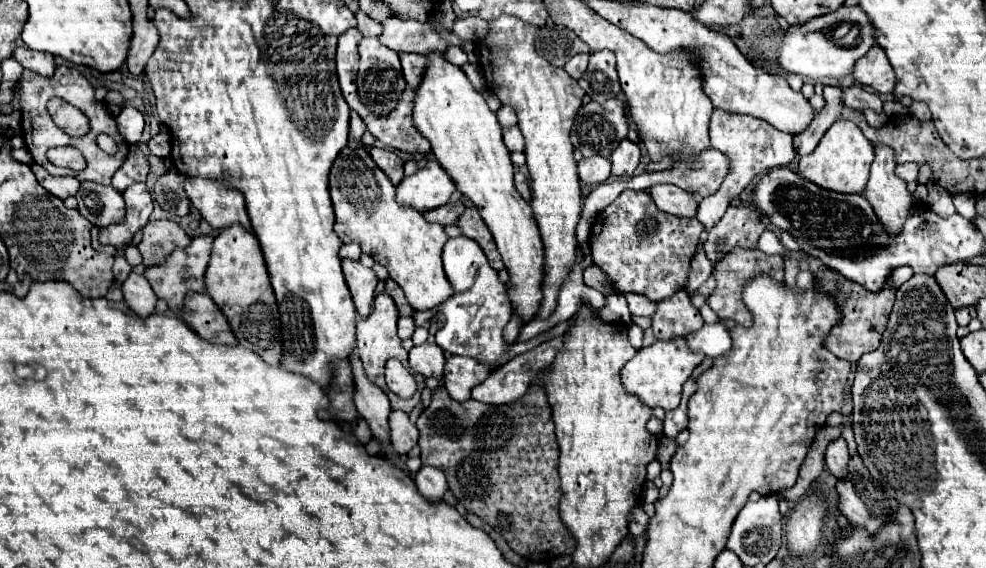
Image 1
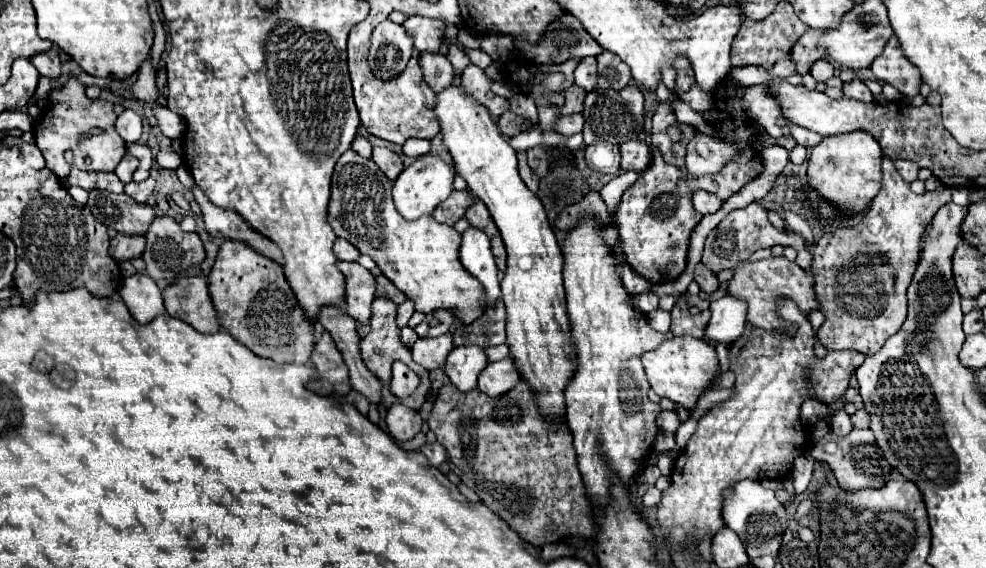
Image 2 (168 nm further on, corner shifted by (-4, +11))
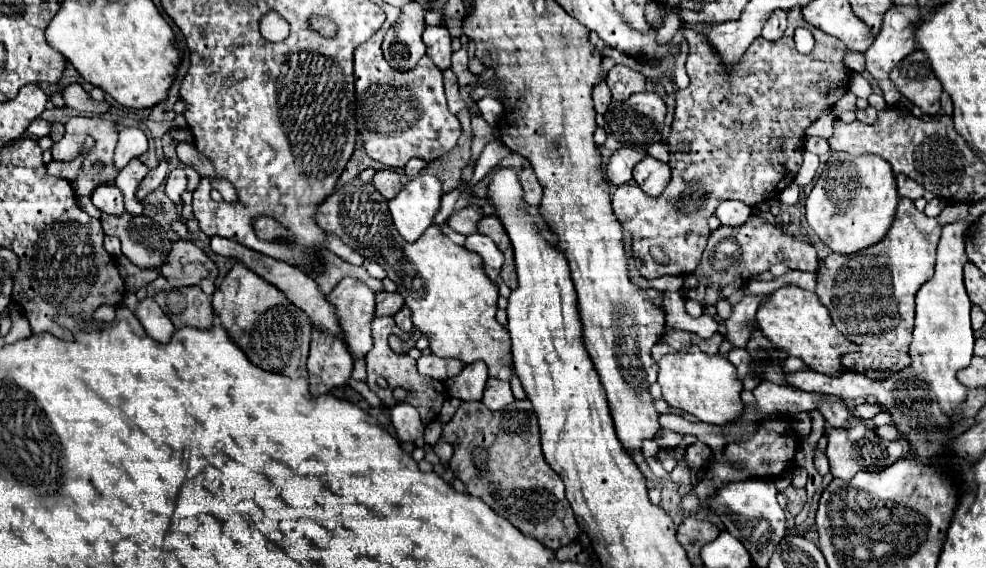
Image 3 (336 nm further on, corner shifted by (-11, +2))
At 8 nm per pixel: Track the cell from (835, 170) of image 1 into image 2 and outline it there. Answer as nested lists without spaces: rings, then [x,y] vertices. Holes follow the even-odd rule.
[[[865,130],[827,136],[811,150],[807,170],[809,186],[819,190],[823,198],[831,198],[831,202],[843,206],[843,210],[851,210],[851,214],[863,212],[879,192],[881,160],[883,152],[879,142]]]

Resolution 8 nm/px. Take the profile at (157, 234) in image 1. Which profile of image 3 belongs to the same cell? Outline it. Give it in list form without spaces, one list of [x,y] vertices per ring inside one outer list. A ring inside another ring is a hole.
[[[176,241],[170,251],[170,261],[162,265],[160,273],[168,279],[172,287],[188,287],[198,285],[202,279],[216,279],[218,267],[216,263],[194,243],[190,241]]]

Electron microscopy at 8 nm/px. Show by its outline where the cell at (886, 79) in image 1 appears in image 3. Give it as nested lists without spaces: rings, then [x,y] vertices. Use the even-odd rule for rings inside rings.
[[[914,51],[902,59],[902,63],[892,69],[890,81],[924,113],[936,115],[940,111],[942,83],[934,75],[928,57],[922,51]]]

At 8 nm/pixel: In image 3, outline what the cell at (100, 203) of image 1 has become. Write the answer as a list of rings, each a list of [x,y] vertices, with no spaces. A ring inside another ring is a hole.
[[[102,213],[100,221],[106,235],[116,235],[122,241],[122,253],[136,267],[160,269],[166,263],[172,243],[166,239],[166,231],[164,237],[160,235],[160,225],[152,217],[134,217],[130,213],[114,217]]]

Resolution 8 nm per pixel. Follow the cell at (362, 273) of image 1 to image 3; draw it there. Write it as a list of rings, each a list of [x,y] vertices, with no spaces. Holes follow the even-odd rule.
[[[346,277],[330,295],[326,295],[326,301],[336,307],[336,317],[352,357],[364,359],[372,349],[370,323],[376,307],[374,293],[362,281]]]

